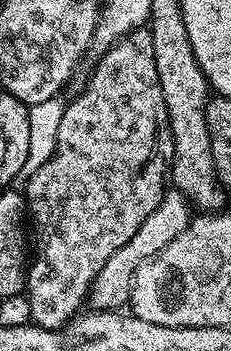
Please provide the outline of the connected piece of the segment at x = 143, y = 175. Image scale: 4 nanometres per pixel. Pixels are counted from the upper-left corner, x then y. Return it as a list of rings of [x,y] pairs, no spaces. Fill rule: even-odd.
[[[147,26],[134,28],[130,33],[123,35],[109,51],[103,52],[99,58],[92,76],[88,79],[88,84],[84,87],[84,92],[64,108],[62,121],[58,125],[54,153],[38,169],[38,173],[28,178],[26,184],[27,210],[30,212],[31,222],[36,222],[36,239],[40,242],[40,252],[37,253],[36,260],[34,258],[31,260],[27,268],[26,294],[30,301],[31,322],[37,327],[45,327],[51,331],[56,327],[63,327],[69,319],[76,318],[78,312],[85,306],[88,290],[96,274],[104,268],[106,261],[110,261],[110,257],[114,257],[114,253],[118,253],[118,249],[122,249],[122,245],[130,241],[130,237],[134,237],[134,233],[138,233],[142,221],[146,221],[146,217],[150,217],[150,213],[158,209],[172,165],[174,141],[170,133],[170,117],[166,113],[166,97],[162,97],[162,81],[158,81],[158,65],[154,65],[154,37],[151,30]]]

